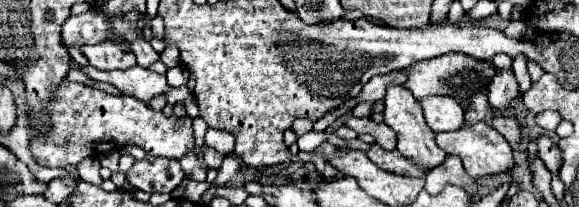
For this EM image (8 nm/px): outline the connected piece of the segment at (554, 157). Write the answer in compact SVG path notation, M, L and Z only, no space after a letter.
M537 136L537 150L539 150L539 158L545 162L545 166L553 172L553 174L557 174L557 170L559 170L559 166L561 166L561 152L559 152L559 148L551 142L551 138L549 136Z

